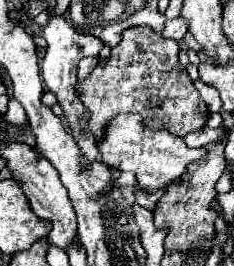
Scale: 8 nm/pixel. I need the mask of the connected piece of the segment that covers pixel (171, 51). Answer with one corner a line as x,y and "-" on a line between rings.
131,27
123,31
121,41
111,49
105,63
95,69
77,87
83,105
89,111
89,133
95,141
103,139
107,123
119,113
139,113
149,129
165,129
175,137
205,127
209,109
193,87
185,67
179,63
179,43
151,31
151,27

